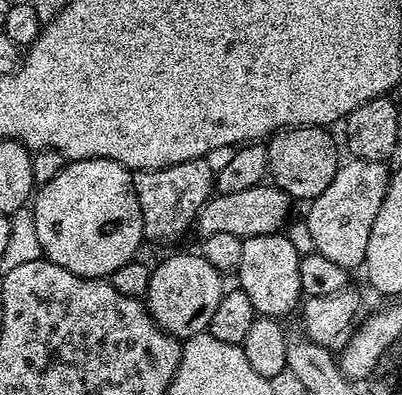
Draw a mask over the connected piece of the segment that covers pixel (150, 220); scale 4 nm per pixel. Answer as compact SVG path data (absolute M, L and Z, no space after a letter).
M206 159L190 160L174 164L168 168L145 168L134 173L135 193L141 206L143 234L150 240L179 240L187 231L192 231L195 217L203 203L211 199L215 187L215 173L211 171Z

